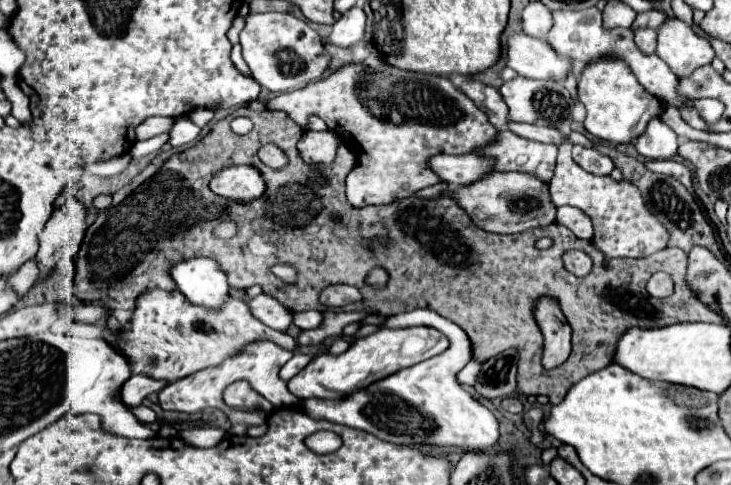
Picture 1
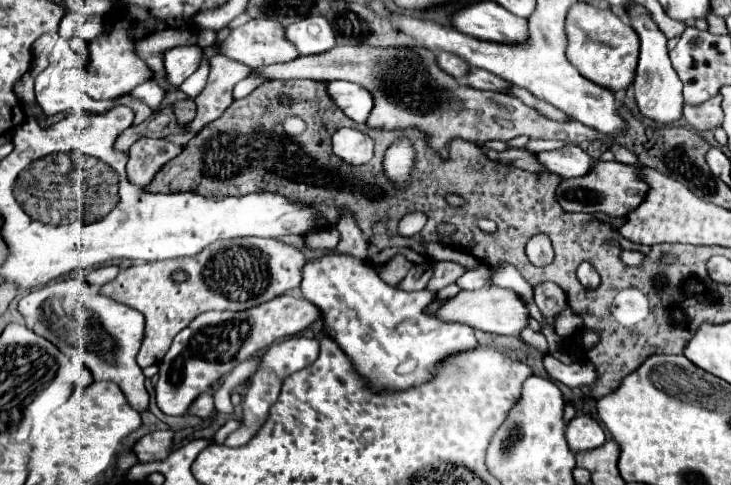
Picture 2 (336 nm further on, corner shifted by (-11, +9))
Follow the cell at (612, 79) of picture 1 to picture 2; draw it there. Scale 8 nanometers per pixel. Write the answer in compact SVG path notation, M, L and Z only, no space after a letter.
M583 1L573 3L565 19L565 33L569 41L567 59L579 69L579 73L583 73L583 77L611 91L627 89L633 83L639 57L639 37L635 29L621 21L609 7L597 9Z

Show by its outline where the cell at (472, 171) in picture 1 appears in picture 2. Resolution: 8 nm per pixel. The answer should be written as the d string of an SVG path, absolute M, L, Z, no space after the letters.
M567 145L557 151L539 153L539 161L547 161L547 169L551 169L551 173L565 179L583 177L595 165L595 161L581 147L575 147L575 145Z

